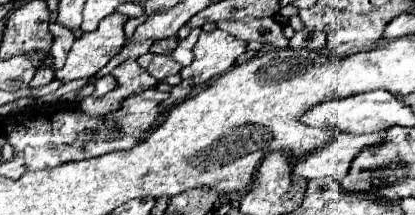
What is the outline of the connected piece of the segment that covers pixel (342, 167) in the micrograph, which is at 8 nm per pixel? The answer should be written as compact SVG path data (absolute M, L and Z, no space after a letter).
M336 134L332 142L322 146L322 150L316 150L302 160L294 164L292 176L314 180L314 178L334 178L342 182L342 178L348 174L348 166L352 158L368 144L382 142L384 136L380 134L364 134L364 136L352 136L352 134Z

